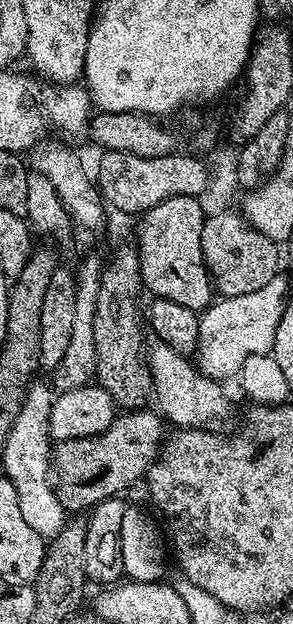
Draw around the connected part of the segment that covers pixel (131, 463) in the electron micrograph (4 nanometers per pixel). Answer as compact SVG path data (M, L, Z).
M131 410L120 415L105 430L97 436L77 438L76 440L61 440L53 448L53 480L55 492L64 510L71 514L83 514L100 504L103 500L118 497L119 492L131 488L135 483L142 481L150 472L155 461L159 459L165 443L163 427L165 421L158 411Z

